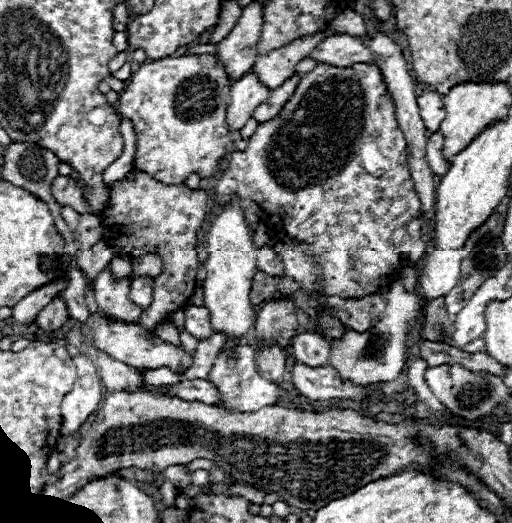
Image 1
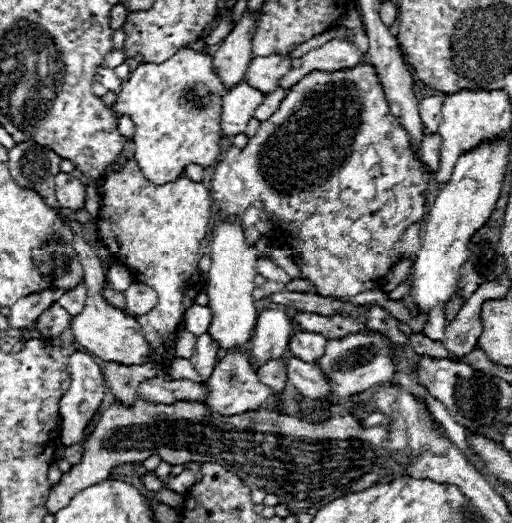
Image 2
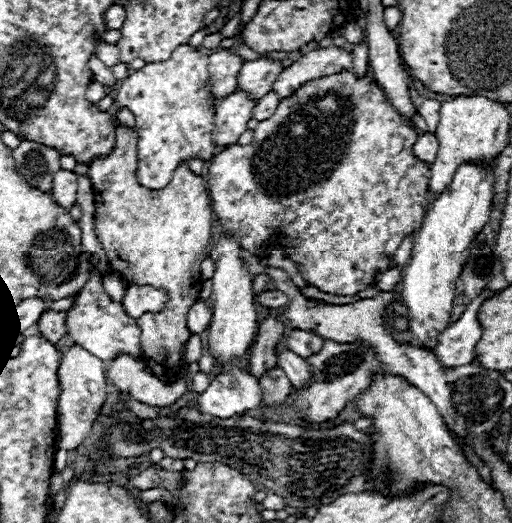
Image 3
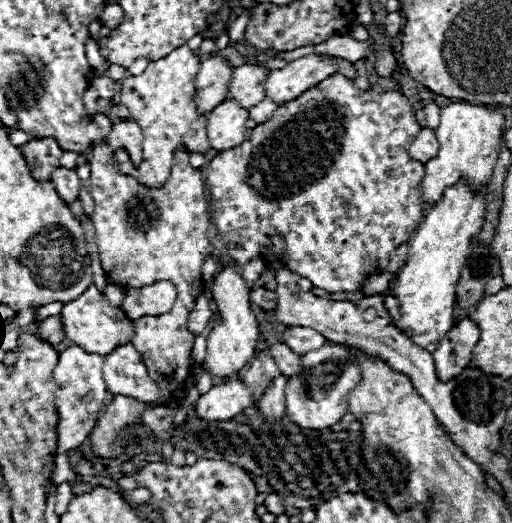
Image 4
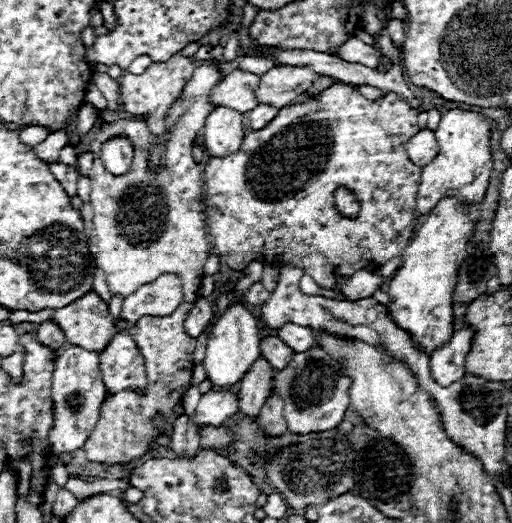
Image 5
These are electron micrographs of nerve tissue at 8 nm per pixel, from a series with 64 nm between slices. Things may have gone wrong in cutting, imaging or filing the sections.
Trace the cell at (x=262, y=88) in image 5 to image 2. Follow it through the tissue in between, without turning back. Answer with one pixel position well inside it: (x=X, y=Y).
(x=337, y=54)

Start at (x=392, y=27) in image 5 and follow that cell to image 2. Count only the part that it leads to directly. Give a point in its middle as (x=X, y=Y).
(x=388, y=11)

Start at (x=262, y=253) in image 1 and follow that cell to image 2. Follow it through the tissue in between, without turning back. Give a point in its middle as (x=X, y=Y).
(x=269, y=269)

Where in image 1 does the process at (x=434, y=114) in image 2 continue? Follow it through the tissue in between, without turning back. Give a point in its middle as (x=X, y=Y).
(x=433, y=113)

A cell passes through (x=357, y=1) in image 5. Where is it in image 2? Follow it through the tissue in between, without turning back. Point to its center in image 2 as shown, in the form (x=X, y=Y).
(x=287, y=20)

